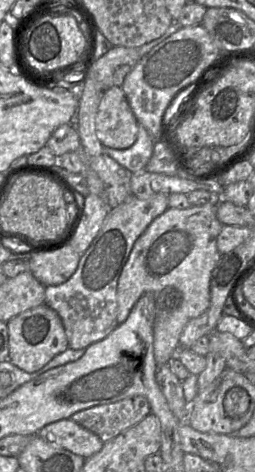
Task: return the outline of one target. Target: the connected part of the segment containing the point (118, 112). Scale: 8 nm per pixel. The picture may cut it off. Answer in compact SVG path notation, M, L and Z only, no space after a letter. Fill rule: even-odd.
M113 86L103 93L95 129L98 140L105 147L123 150L135 143L138 121L120 86Z

